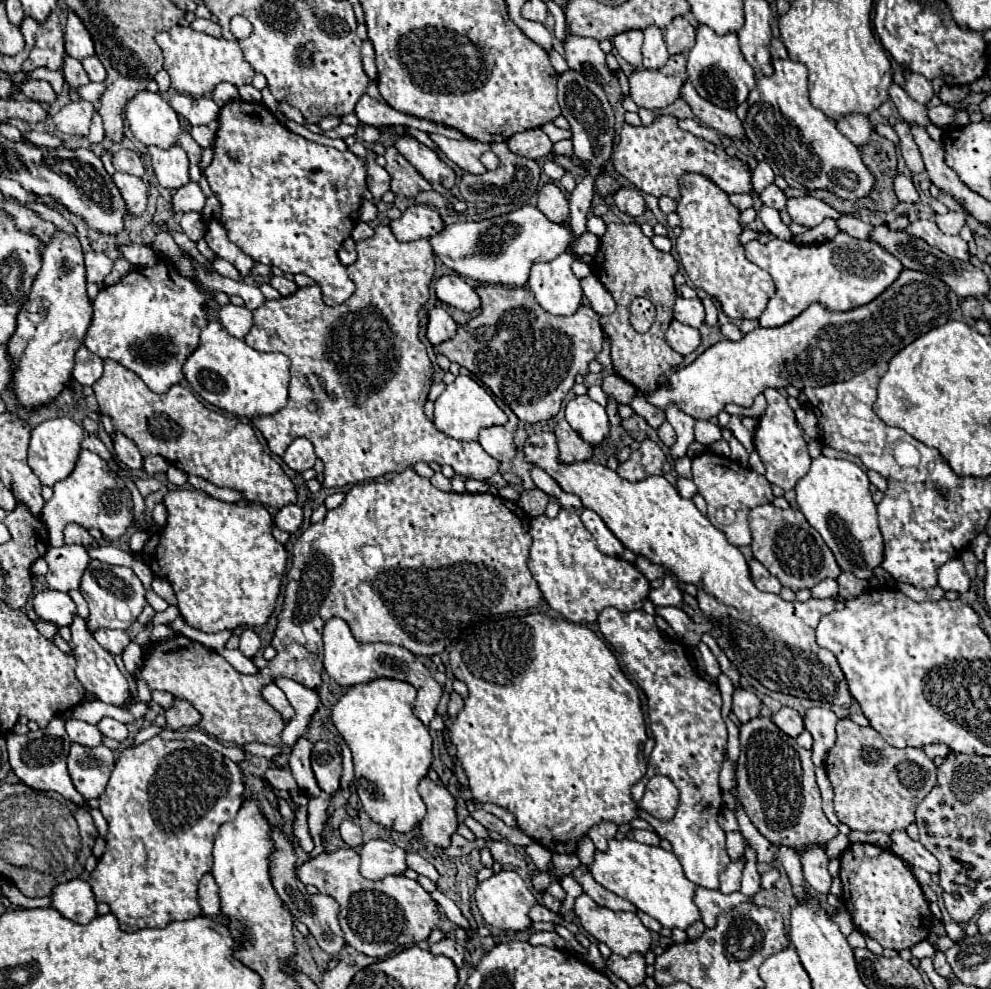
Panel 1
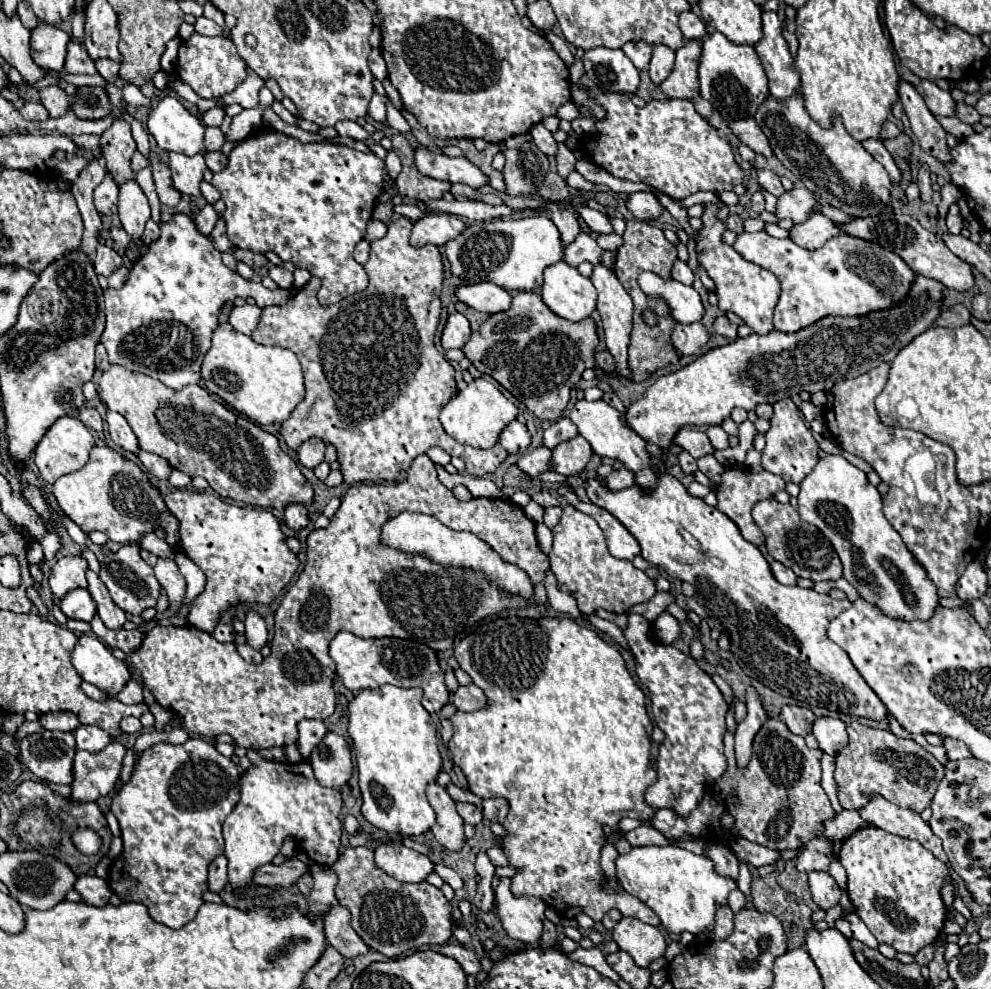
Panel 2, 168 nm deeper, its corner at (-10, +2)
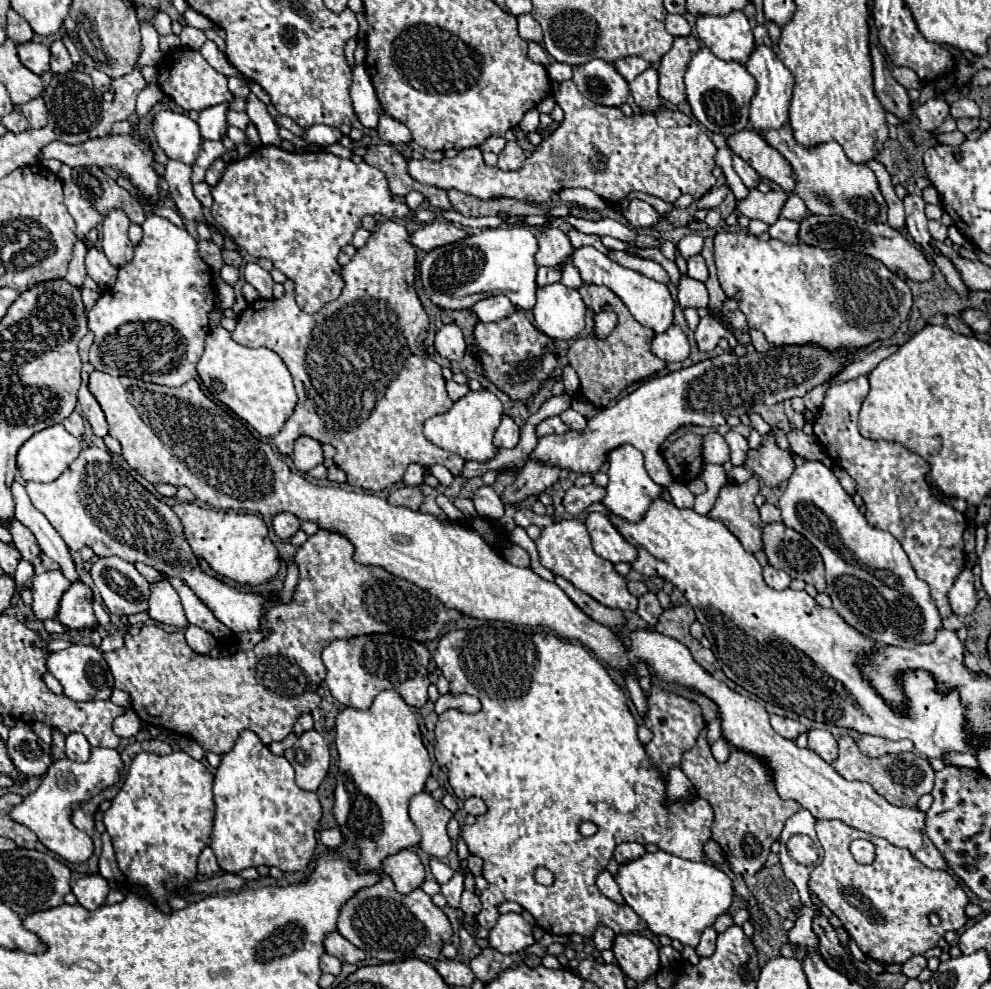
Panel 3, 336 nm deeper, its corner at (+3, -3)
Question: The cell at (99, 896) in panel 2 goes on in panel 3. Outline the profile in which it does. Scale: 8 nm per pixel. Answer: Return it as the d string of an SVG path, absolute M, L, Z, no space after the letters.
M86 875L72 885L72 893L76 895L78 903L88 911L98 909L106 901L108 891L108 881L102 875Z

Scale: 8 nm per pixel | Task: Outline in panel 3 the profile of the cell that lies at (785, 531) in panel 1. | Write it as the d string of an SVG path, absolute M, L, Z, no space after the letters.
M766 523L762 527L762 541L772 567L786 571L792 579L814 585L818 591L826 589L824 563L804 535L782 523Z

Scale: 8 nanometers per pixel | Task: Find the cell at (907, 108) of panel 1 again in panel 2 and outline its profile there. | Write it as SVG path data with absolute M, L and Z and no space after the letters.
M937 116L937 120L939 120L939 124L949 132L949 134L953 134L955 138L967 138L969 134L973 134L973 128L969 126L969 124L965 124L965 122L961 122L959 118L945 118L945 116Z

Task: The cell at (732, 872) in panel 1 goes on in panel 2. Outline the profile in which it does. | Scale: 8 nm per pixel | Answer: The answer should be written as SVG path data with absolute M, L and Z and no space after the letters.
M739 888L729 894L729 908L731 908L735 914L737 914L737 910L743 910L743 908L745 908L745 896L743 896L743 892L741 892Z

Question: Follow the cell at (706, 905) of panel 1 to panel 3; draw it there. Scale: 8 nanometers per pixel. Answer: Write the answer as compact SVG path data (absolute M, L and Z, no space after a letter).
M706 927L704 933L702 933L702 939L700 939L698 947L696 947L696 953L698 953L700 957L712 955L712 951L716 949L716 937L718 937L716 929L714 929L714 927Z

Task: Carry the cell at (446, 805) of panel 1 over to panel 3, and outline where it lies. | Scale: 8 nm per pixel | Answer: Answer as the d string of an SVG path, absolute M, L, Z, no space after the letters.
M422 791L410 801L410 819L422 833L420 847L432 857L446 857L450 853L450 837L446 825L452 819L452 813L436 801L428 791Z

